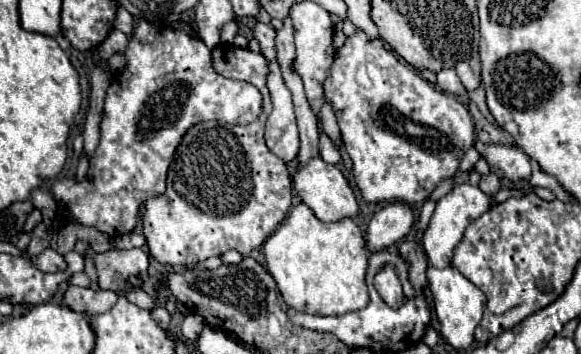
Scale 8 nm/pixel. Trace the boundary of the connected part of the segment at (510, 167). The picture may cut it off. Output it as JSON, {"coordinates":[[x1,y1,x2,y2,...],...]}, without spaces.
{"coordinates":[[475,140,474,148,486,156,490,170,508,180,530,180,530,158,520,148,510,146,486,146]]}

